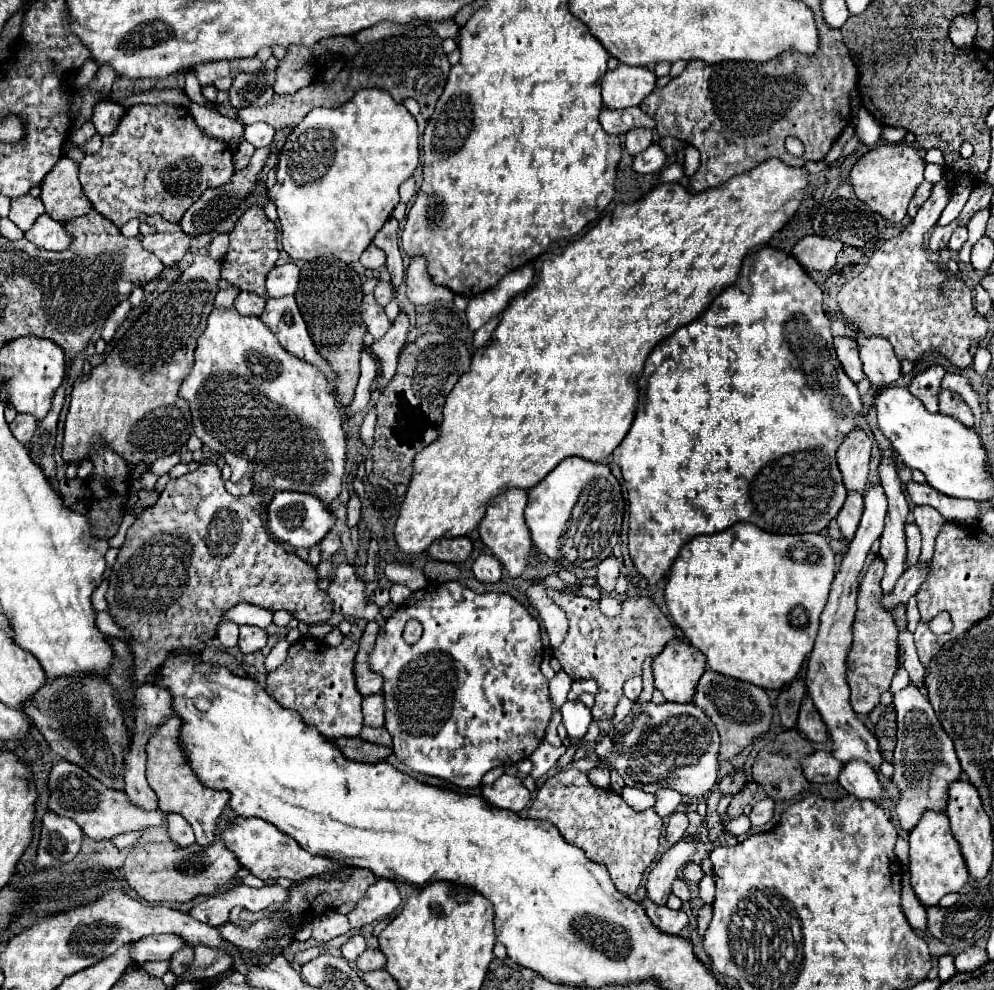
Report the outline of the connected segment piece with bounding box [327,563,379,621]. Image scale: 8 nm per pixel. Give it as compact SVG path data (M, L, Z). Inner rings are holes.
M345 563L335 569L335 577L327 595L333 599L335 613L341 613L351 619L365 619L373 621L379 613L375 603L367 601L365 595L365 581L355 573L353 565Z

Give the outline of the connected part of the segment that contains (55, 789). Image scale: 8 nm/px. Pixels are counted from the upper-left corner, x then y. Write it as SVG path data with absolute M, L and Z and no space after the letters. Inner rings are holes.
M59 761L53 765L49 775L49 793L49 809L57 815L73 819L93 841L109 841L115 835L145 831L149 827L159 827L167 821L167 815L163 815L161 811L145 811L139 805L133 805L125 791L105 787L103 783L99 783L99 779L87 775L87 771L69 761Z

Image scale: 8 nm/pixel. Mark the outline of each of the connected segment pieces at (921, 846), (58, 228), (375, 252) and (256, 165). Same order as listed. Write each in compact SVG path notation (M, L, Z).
M927 811L919 825L909 835L909 867L911 867L911 887L921 905L931 907L941 901L943 895L961 891L969 879L969 871L965 867L963 855L959 851L959 843L951 835L949 819L945 813Z
M41 215L37 223L25 233L25 239L49 251L63 251L71 243L71 237L65 233L63 223L51 219L49 215Z
M371 243L371 245L363 251L363 255L361 255L359 261L361 261L361 265L363 265L365 269L379 269L379 267L385 265L385 253Z
M269 147L257 149L257 151L255 151L255 155L251 157L249 165L247 165L245 169L237 171L237 173L233 175L233 179L231 179L227 185L217 187L217 189L207 189L207 191L199 197L199 201L195 201L195 203L193 203L193 205L185 211L183 219L179 221L181 231L183 231L185 235L191 235L191 237L197 237L197 235L203 235L203 233L213 231L213 227L215 227L215 225L219 225L219 223L221 223L221 221L223 221L229 213L233 213L233 211L237 209L237 205L241 205L241 201L247 197L247 193L255 187L257 175L259 175L259 171L263 169L263 165L265 165L265 161L267 161L269 153L271 153L271 151L269 151Z

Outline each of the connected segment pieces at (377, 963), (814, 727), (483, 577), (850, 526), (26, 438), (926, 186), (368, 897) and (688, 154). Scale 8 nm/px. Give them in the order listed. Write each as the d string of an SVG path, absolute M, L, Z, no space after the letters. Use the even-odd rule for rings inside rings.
M365 949L363 955L359 955L359 959L355 961L357 967L361 971L375 971L375 969L383 969L385 967L385 955L379 949Z
M805 697L801 711L799 711L799 719L797 719L797 727L815 743L825 743L829 741L829 731L827 725L823 723L819 711L815 709L811 697Z
M479 555L473 563L473 573L483 583L497 583L503 575L499 561L491 555Z
M849 491L845 505L841 507L841 511L837 515L837 521L839 521L839 527L843 531L845 541L853 539L855 529L859 527L861 513L863 513L863 495L859 491Z
M17 415L11 423L9 423L9 429L13 431L15 439L23 445L27 445L37 429L37 419L33 419L31 415Z
M923 181L923 183L917 187L917 191L915 191L915 195L913 195L915 205L911 205L911 217L915 217L915 213L917 213L919 207L925 203L925 199L929 199L931 189L933 189L933 183L929 183L929 181Z
M377 879L347 917L351 921L351 927L363 927L391 915L399 907L399 903L401 895L397 891L397 885L387 879Z
M692 145L685 149L685 175L693 175L695 169L699 167L699 151Z

